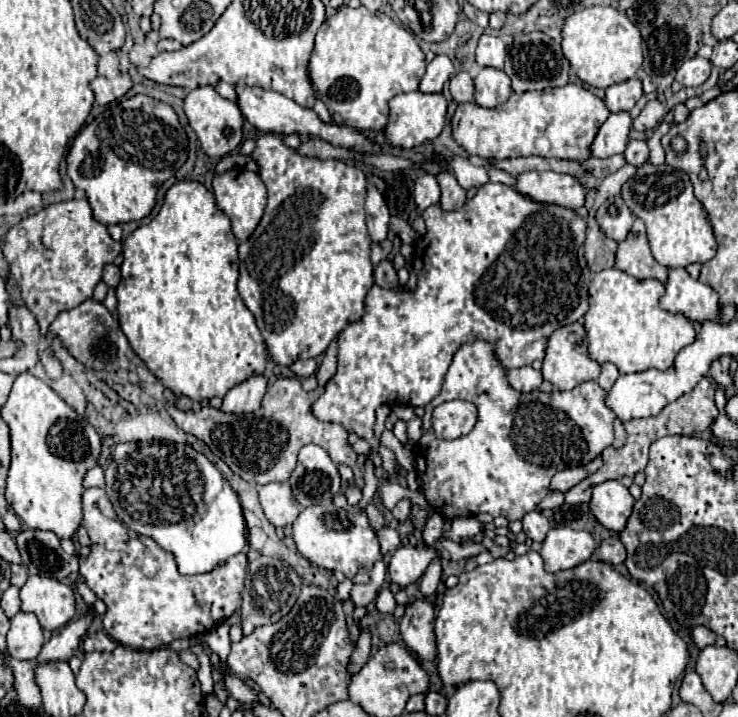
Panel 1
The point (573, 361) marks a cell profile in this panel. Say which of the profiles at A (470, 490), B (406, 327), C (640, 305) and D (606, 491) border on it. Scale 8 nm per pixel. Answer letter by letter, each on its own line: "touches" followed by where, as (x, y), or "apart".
A: touches (575, 385)
B: touches (554, 331)
C: touches (587, 345)
D: apart

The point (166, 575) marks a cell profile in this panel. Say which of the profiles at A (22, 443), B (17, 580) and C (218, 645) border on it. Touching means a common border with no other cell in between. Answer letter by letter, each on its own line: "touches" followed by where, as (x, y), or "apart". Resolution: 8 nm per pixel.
A: touches (81, 507)
B: apart
C: touches (213, 627)

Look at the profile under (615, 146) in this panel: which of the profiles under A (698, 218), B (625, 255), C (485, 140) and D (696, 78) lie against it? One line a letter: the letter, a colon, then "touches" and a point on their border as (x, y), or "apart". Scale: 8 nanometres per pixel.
A: apart
B: apart
C: touches (596, 134)
D: apart

